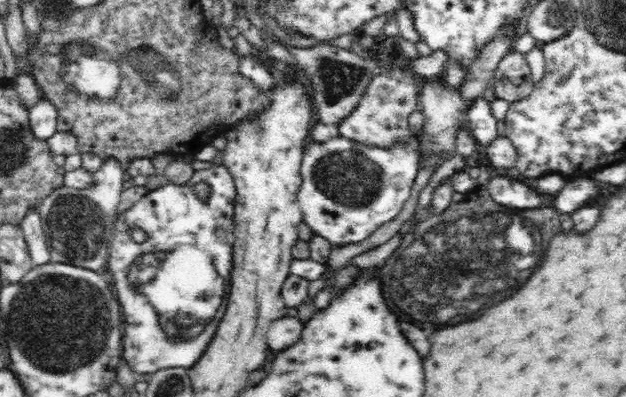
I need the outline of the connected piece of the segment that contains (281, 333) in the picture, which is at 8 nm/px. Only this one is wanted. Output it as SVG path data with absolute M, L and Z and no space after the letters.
M285 316L271 323L266 339L273 353L283 352L298 343L304 324L297 316Z

